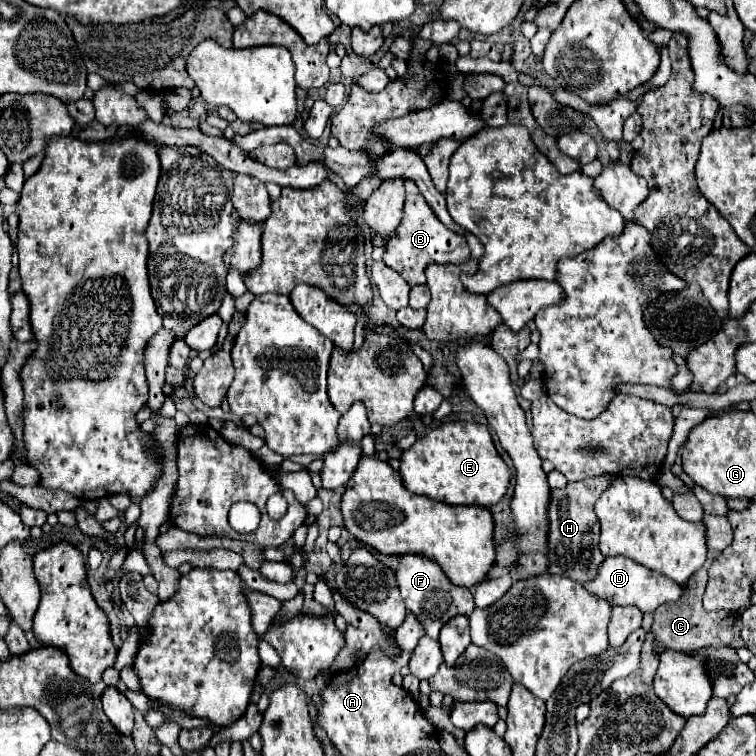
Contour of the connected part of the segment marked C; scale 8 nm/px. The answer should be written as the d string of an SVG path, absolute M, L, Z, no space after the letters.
M699 568L699 572L695 572L695 576L691 576L691 580L687 580L685 588L683 588L683 596L677 602L667 602L661 604L655 610L655 620L651 626L651 634L653 634L653 652L657 652L657 648L665 648L665 650L675 650L675 652L697 652L703 650L707 646L729 646L733 640L739 638L739 630L741 630L741 614L739 612L707 612L701 606L701 596L707 584L707 568Z

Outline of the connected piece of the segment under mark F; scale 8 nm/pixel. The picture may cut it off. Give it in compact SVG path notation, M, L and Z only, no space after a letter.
M419 554L399 556L399 564L395 568L395 580L399 584L399 592L407 610L421 622L421 626L425 628L425 634L431 638L439 636L439 630L447 620L451 620L457 614L469 616L475 608L473 594L463 586L451 584L443 574L443 570L439 568L439 564L435 564L425 556L419 556Z

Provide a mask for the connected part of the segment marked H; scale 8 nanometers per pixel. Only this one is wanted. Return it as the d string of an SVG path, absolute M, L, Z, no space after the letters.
M599 476L595 480L569 482L565 488L551 490L549 502L549 572L567 576L579 584L595 578L603 560L599 552L599 518L595 516L595 502L601 492L613 482L611 476Z

